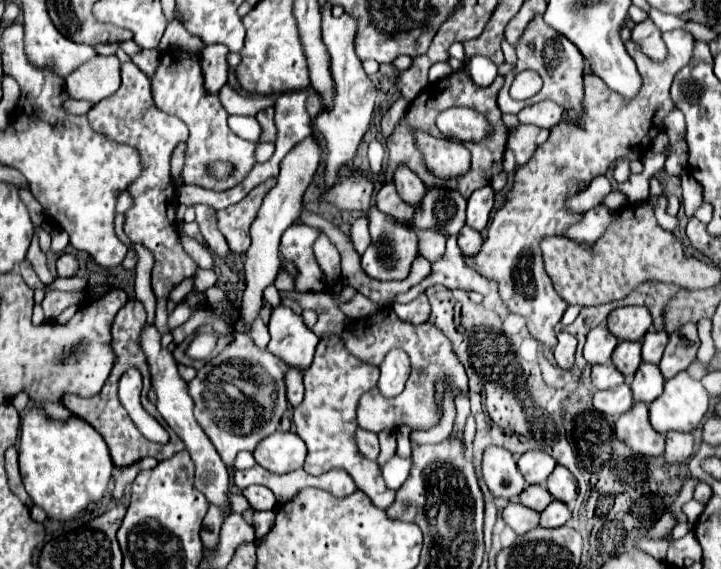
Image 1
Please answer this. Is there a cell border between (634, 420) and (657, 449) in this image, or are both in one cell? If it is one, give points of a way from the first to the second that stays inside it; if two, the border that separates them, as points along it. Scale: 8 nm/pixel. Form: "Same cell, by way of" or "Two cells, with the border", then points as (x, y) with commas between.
Same cell, by way of (655, 449)

